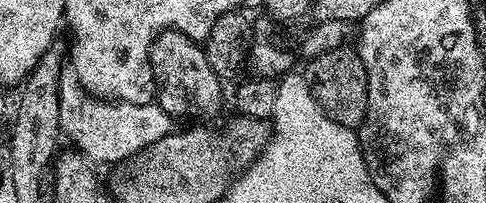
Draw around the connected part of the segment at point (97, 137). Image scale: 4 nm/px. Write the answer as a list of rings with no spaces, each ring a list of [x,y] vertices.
[[[71,70],[60,74],[58,114],[63,135],[67,139],[69,136],[76,143],[73,144],[75,151],[97,165],[119,165],[174,132],[174,117],[162,110],[159,103],[127,104],[121,100],[101,100],[99,96],[93,96],[85,90],[80,79]]]

